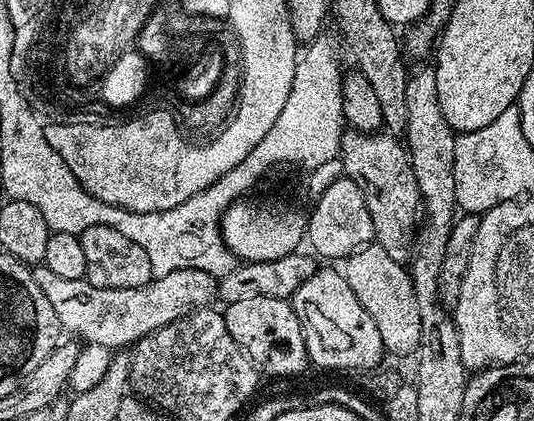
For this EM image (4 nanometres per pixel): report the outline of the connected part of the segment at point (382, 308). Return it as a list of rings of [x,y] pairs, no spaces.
[[[374,242],[349,255],[343,264],[343,275],[351,290],[355,290],[355,298],[363,302],[363,310],[367,310],[375,326],[379,326],[379,338],[383,338],[386,353],[390,357],[416,353],[421,346],[421,323],[408,267],[395,262],[387,250]]]

